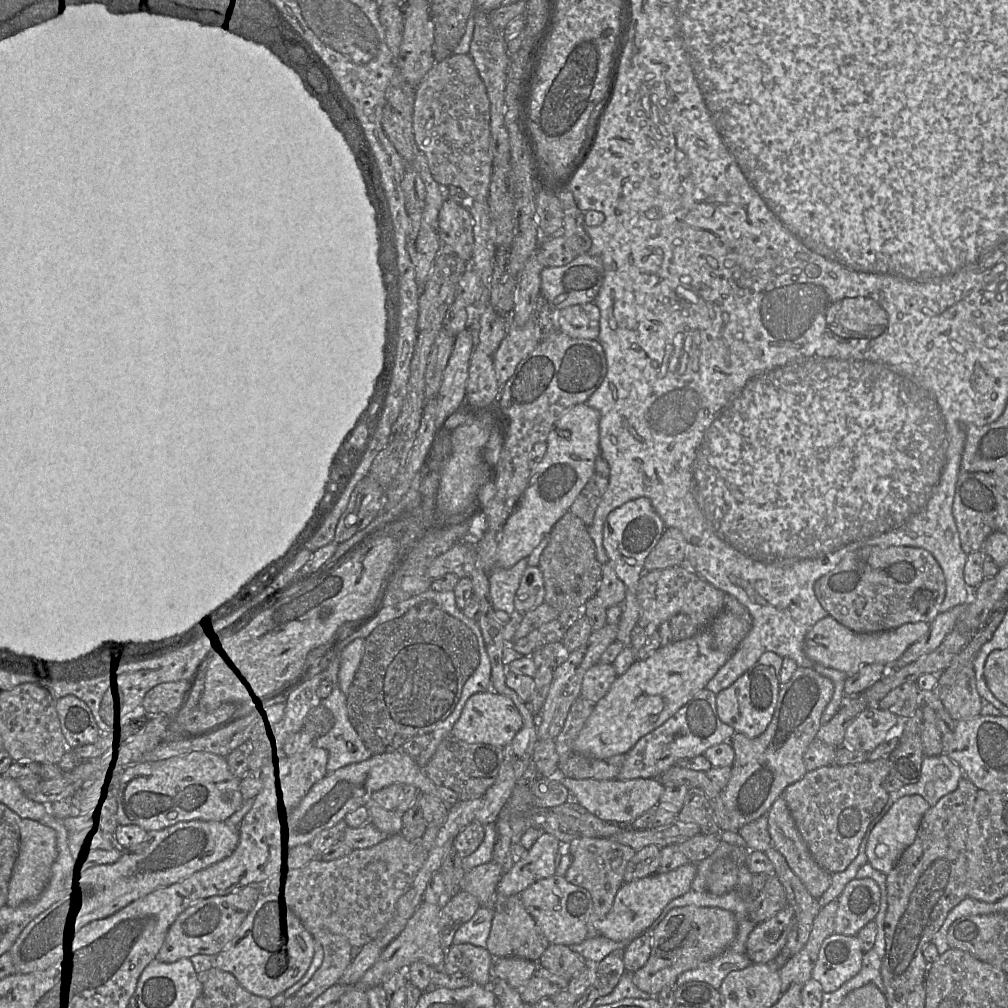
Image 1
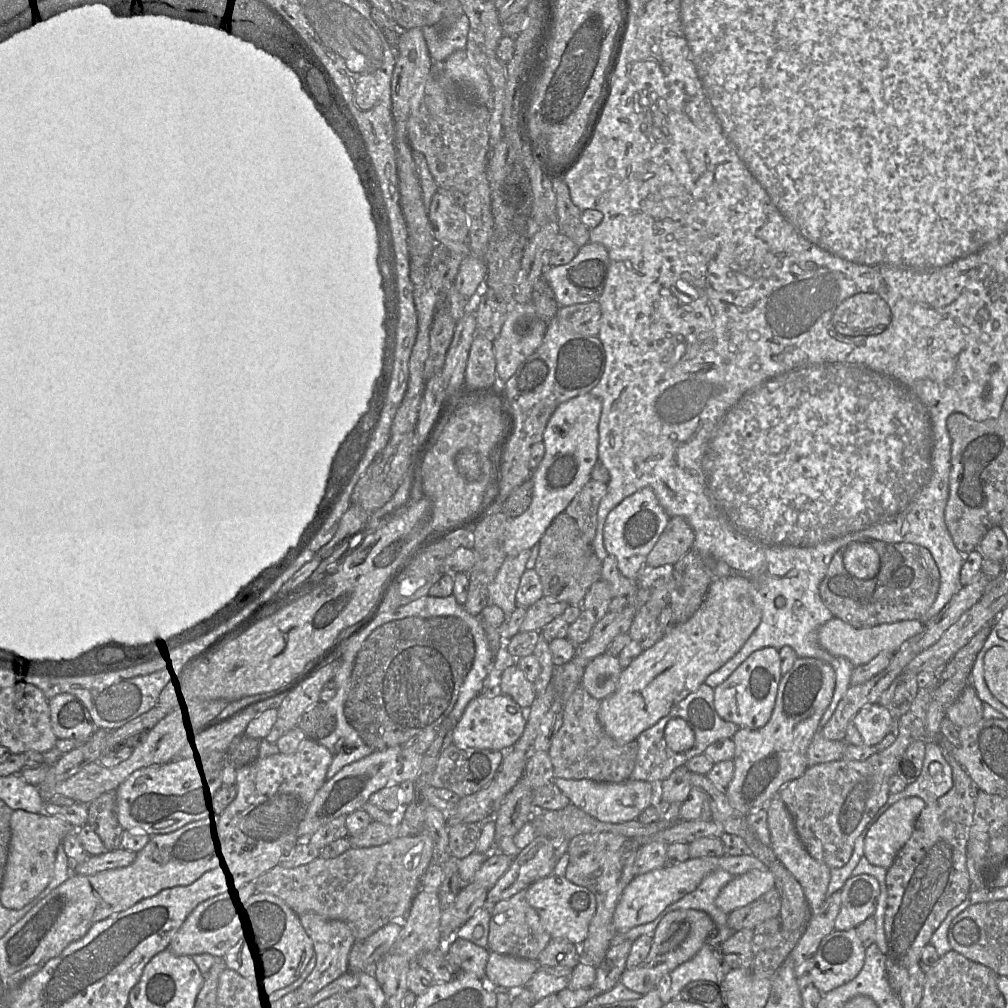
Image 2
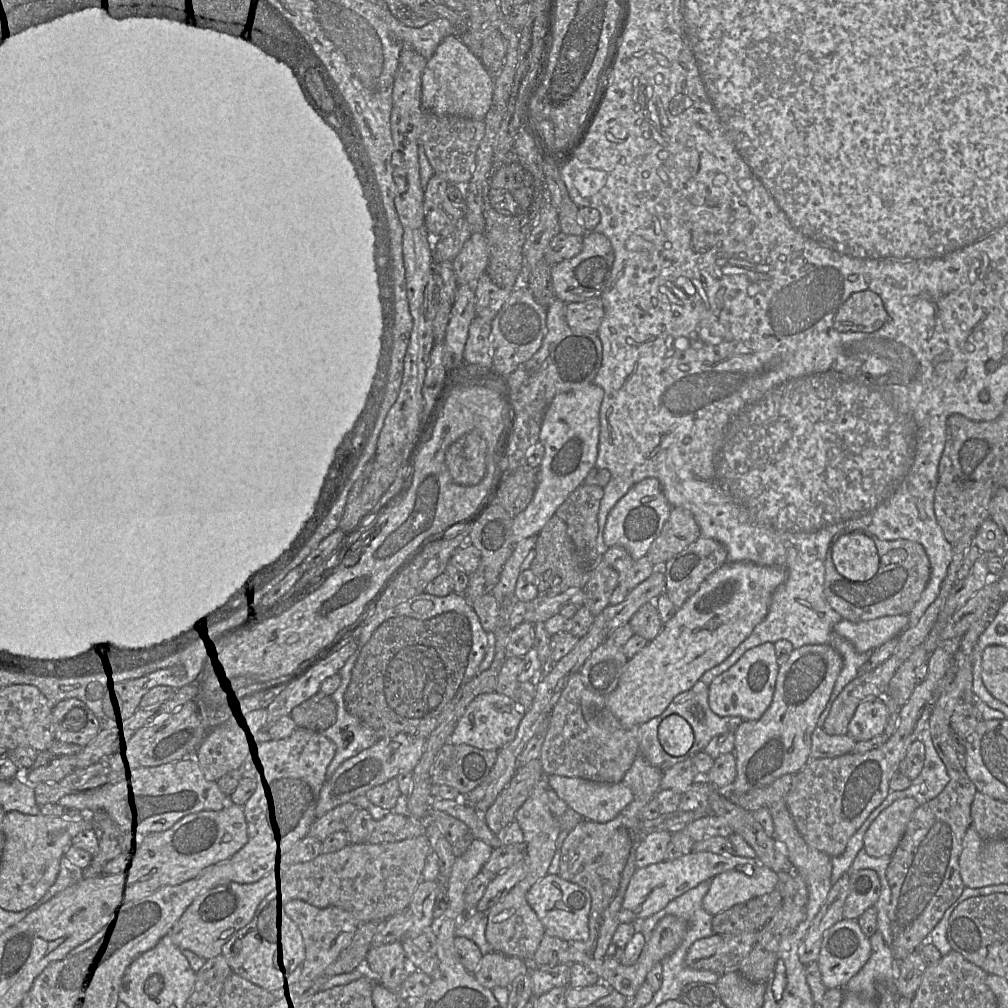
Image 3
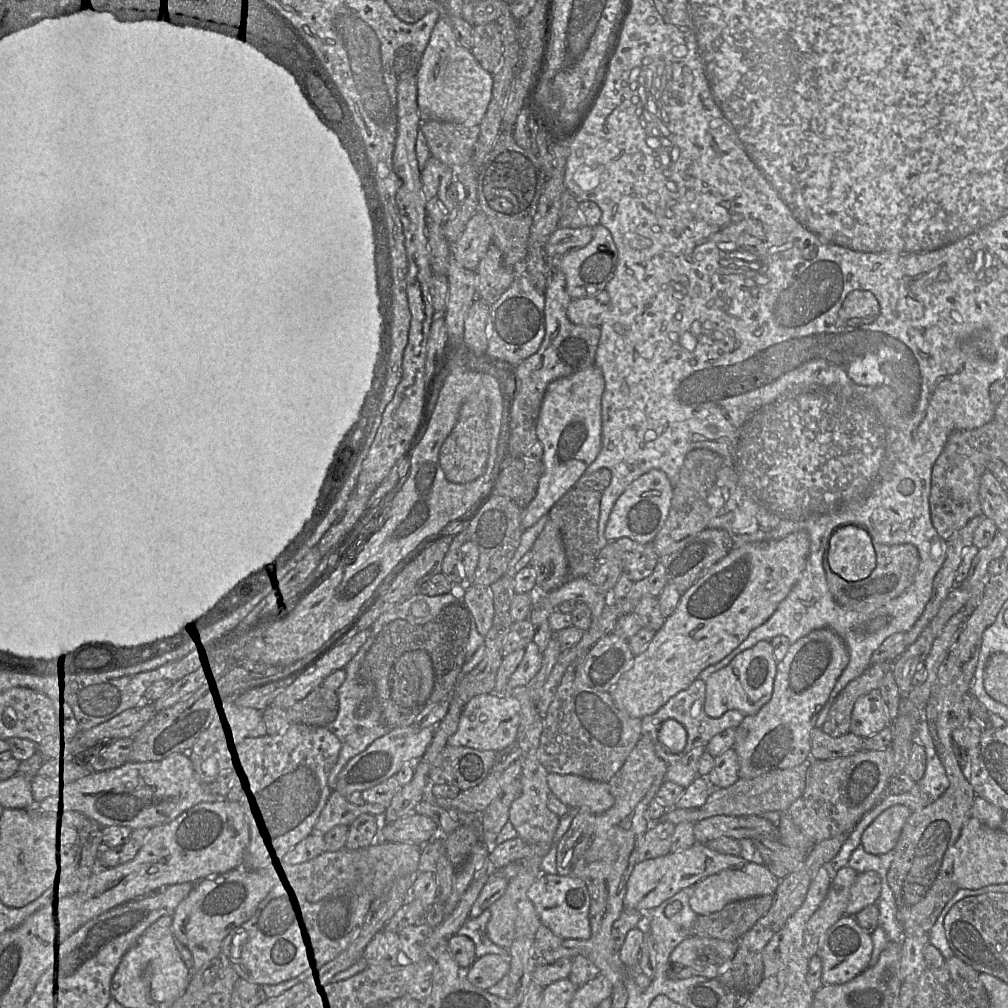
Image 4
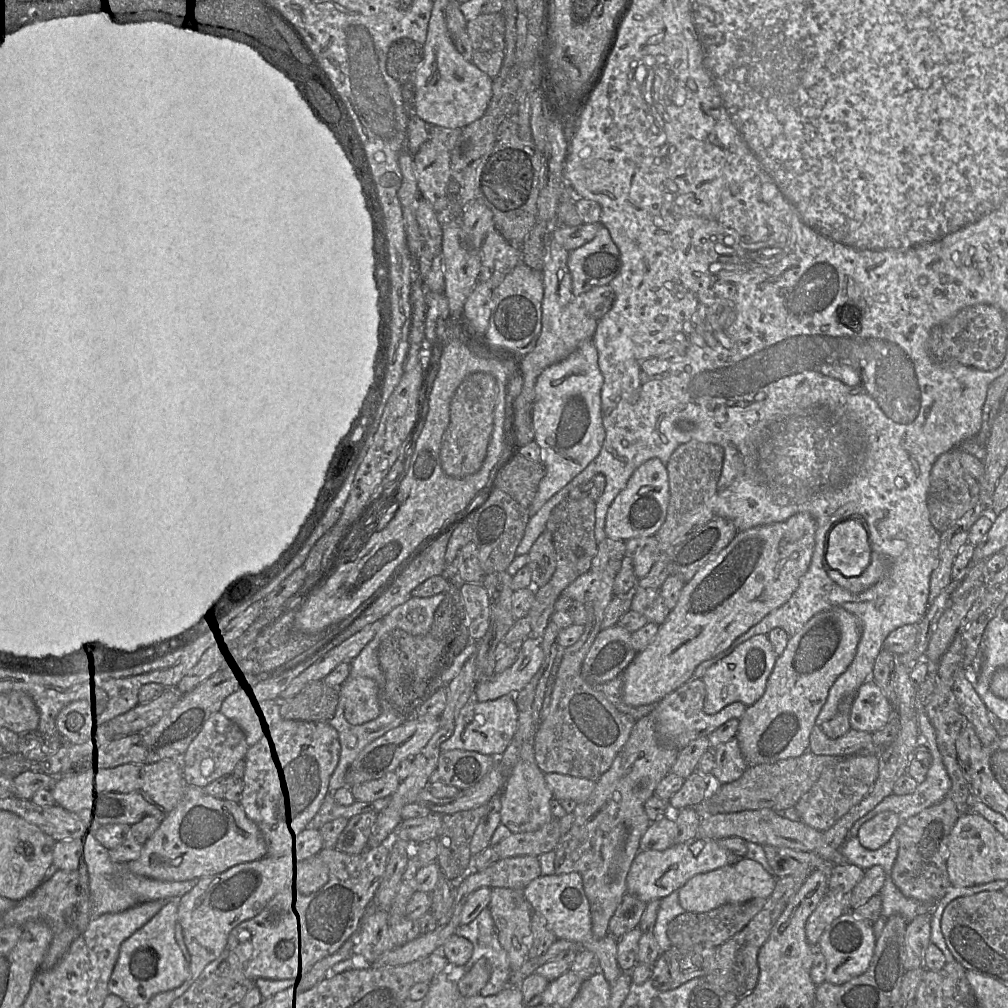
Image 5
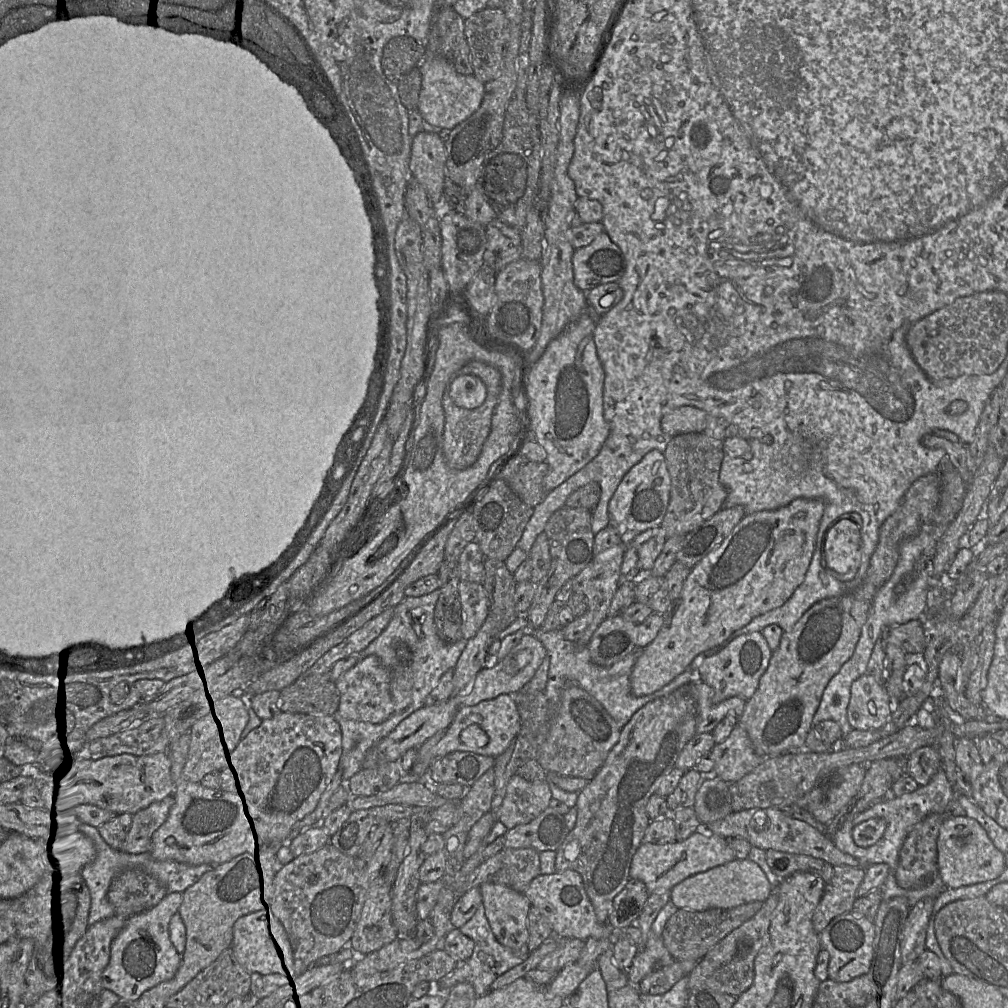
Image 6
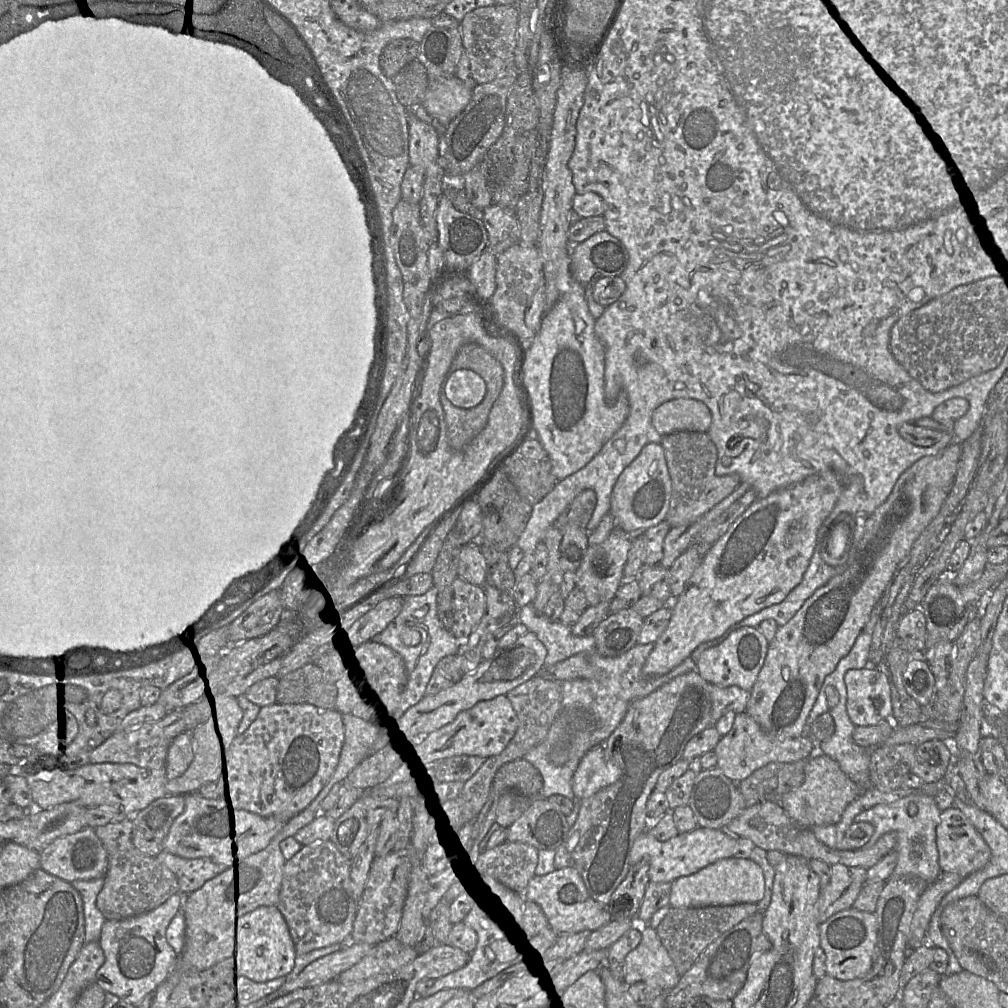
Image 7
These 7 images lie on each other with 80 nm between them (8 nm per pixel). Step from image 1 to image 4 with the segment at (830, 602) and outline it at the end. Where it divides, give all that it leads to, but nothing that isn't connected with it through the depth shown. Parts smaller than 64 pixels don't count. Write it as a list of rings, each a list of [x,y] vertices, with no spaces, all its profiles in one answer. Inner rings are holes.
[[[873,541],[873,546],[876,552],[876,567],[867,578],[859,581],[847,581],[834,573],[828,562],[828,551],[824,553],[823,566],[828,587],[837,603],[844,608],[871,613],[900,596],[914,581],[920,563],[919,552],[914,545],[885,545]]]

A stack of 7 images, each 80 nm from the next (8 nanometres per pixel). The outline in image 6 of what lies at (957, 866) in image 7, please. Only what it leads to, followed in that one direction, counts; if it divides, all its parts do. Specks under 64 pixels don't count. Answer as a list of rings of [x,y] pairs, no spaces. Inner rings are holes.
[[[948,815],[943,821],[937,841],[938,872],[948,888],[993,880],[1005,869],[1005,858],[989,838],[981,824],[968,816]]]

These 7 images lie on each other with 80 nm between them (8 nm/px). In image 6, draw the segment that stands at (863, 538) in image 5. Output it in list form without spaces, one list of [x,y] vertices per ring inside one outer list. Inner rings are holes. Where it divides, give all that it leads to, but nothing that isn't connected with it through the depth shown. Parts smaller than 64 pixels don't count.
[[[849,518],[833,524],[824,539],[824,556],[827,567],[840,574],[857,571],[861,563],[860,526]]]

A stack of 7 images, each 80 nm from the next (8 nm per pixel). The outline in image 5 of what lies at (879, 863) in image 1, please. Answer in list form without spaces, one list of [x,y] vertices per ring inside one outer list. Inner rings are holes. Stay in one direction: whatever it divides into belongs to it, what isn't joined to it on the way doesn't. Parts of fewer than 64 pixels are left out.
[[[884,811],[865,822],[859,828],[857,838],[864,848],[877,850],[891,839],[899,826],[899,816],[892,811]]]

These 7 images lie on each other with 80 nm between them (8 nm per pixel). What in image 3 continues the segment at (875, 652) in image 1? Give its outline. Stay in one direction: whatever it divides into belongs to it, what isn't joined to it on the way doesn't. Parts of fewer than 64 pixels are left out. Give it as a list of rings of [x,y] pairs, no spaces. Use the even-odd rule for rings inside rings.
[[[908,615],[885,616],[869,621],[851,622],[842,619],[833,630],[860,652],[873,651],[898,637],[909,625]]]

